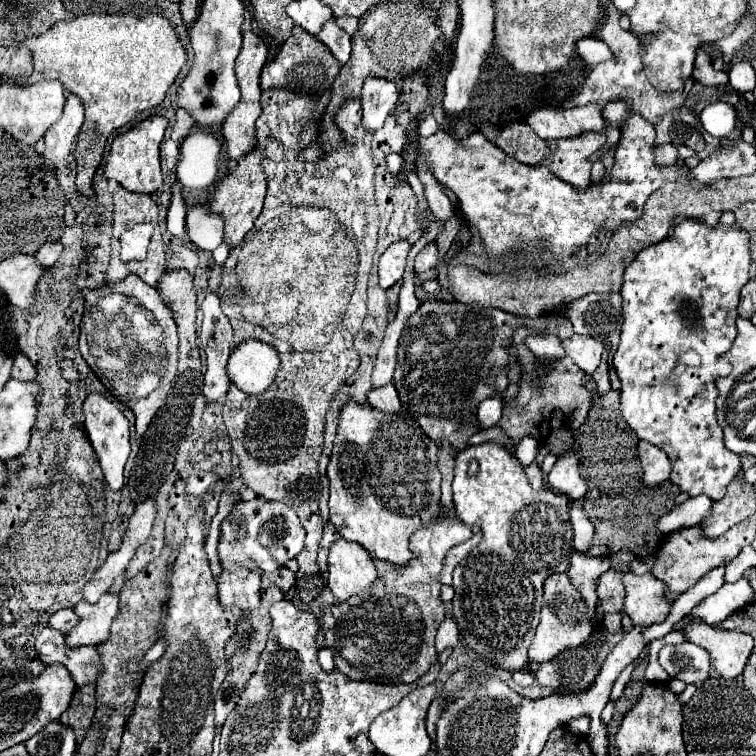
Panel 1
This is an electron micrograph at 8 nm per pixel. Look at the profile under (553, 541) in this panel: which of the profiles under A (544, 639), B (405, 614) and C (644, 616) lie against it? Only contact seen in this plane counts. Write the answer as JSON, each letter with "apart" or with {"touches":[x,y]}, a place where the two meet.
{"A":{"touches":[540,610]},"B":{"touches":[470,524]},"C":"apart"}

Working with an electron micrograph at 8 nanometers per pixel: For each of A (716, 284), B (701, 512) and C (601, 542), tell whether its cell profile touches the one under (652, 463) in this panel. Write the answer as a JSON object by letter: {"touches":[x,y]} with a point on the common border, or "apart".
{"A":{"touches":[662,451]},"B":"apart","C":{"touches":[643,471]}}

